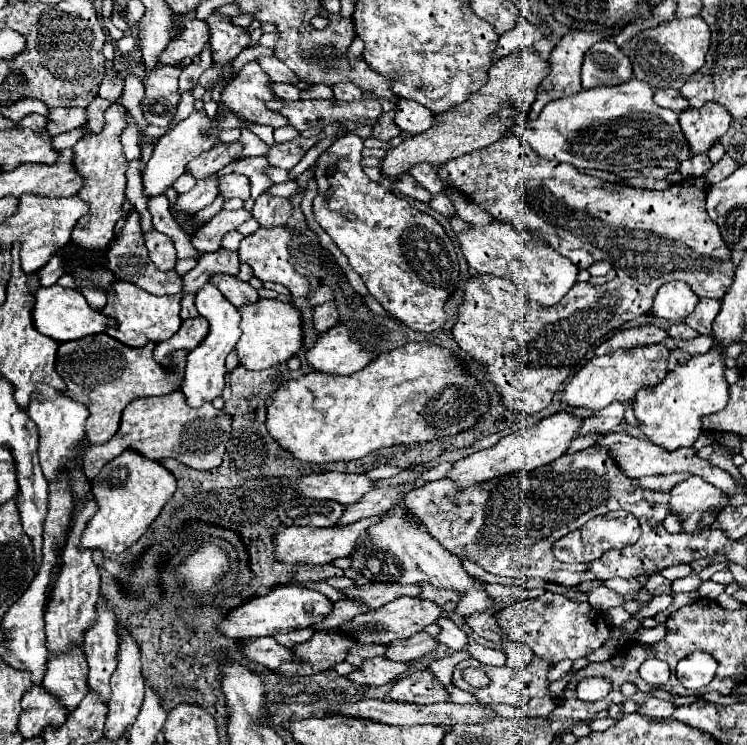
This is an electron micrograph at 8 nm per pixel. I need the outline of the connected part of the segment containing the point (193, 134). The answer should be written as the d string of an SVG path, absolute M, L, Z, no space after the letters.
M194 110L186 120L178 122L176 126L172 126L156 144L154 152L152 152L152 158L148 160L144 172L142 172L142 180L144 180L144 194L150 198L150 196L158 196L162 194L168 186L172 186L176 182L176 178L186 170L186 164L200 156L202 152L210 150L214 144L218 144L220 140L210 136L210 134L204 134L206 130L212 128L212 118L206 114L206 112L200 112L200 110Z

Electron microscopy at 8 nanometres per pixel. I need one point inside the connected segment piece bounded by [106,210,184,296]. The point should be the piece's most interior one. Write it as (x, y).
(128, 259)

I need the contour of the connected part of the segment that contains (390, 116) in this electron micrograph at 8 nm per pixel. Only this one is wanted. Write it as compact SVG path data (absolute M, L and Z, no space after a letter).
M390 110L390 112L384 112L384 114L378 118L378 122L374 124L374 132L372 132L374 138L388 142L390 138L394 138L394 136L400 134L400 128L398 128L396 122L394 122L394 114L396 114L396 110Z

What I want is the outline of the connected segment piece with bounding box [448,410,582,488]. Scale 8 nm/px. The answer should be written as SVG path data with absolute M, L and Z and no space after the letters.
M560 410L554 416L540 420L536 426L532 426L528 430L518 430L518 432L512 432L508 436L502 436L500 442L494 444L488 450L478 450L474 454L458 460L454 464L454 468L448 472L448 476L458 486L466 488L470 484L484 482L484 480L490 480L490 478L496 478L496 476L504 476L508 472L530 472L534 468L550 464L552 460L566 454L570 442L578 434L578 424L582 424L580 416L574 416L568 410Z

